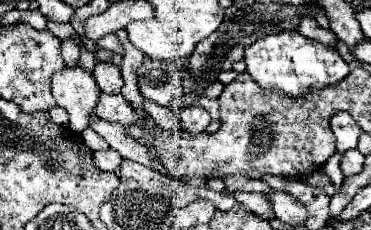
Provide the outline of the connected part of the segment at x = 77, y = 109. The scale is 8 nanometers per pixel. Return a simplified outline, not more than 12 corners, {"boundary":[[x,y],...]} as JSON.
{"boundary":[[82,67],[52,77],[52,95],[68,127],[90,127],[100,87]]}

